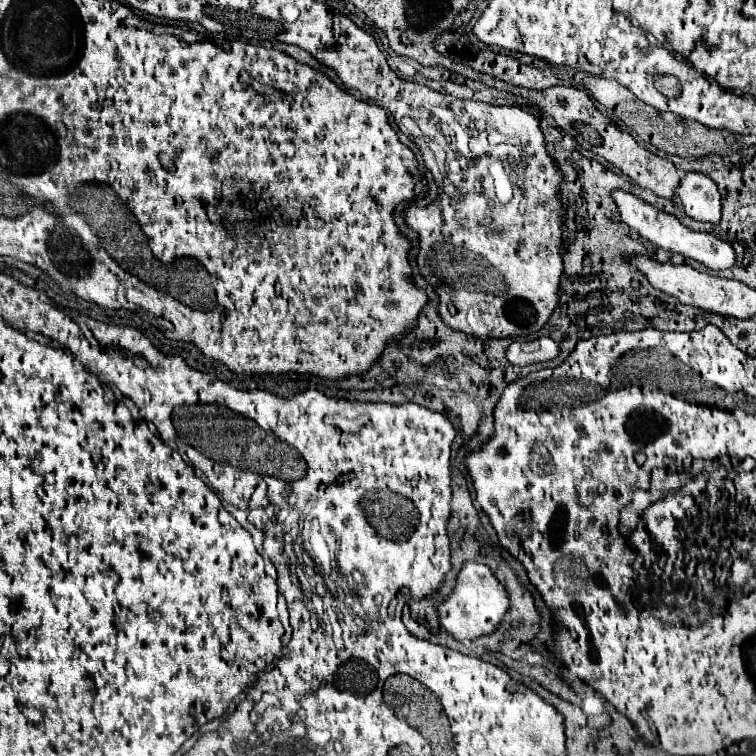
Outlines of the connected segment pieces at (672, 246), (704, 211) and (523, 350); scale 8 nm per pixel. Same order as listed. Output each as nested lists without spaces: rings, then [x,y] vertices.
[[[613,189],[611,191],[611,199],[617,205],[617,211],[621,215],[621,221],[627,223],[629,227],[633,227],[641,237],[649,239],[653,245],[663,247],[667,251],[675,251],[681,253],[685,257],[691,257],[711,269],[727,269],[735,263],[735,253],[733,247],[725,241],[721,241],[717,235],[713,233],[705,233],[705,231],[691,231],[689,227],[685,227],[675,215],[669,215],[665,211],[659,211],[657,207],[653,207],[651,203],[645,203],[643,199],[639,199],[633,193],[621,191],[621,189]]]
[[[689,171],[681,177],[675,193],[679,195],[685,213],[695,221],[719,223],[721,219],[721,199],[715,181],[703,173]]]
[[[539,337],[535,341],[513,341],[507,347],[507,361],[511,365],[531,365],[543,363],[557,357],[559,347],[551,337]]]

